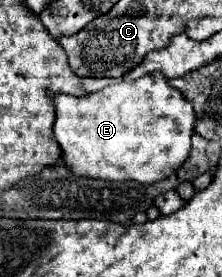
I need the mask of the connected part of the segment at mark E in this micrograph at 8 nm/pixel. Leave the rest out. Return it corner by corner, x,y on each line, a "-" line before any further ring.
161,72
131,82
121,80
85,98
59,94
55,96
55,111
55,138
63,148
65,166
71,168
75,176
111,182
135,180
141,184
151,184
179,170
191,152
195,112
191,108
191,102
187,102
177,88
171,88

